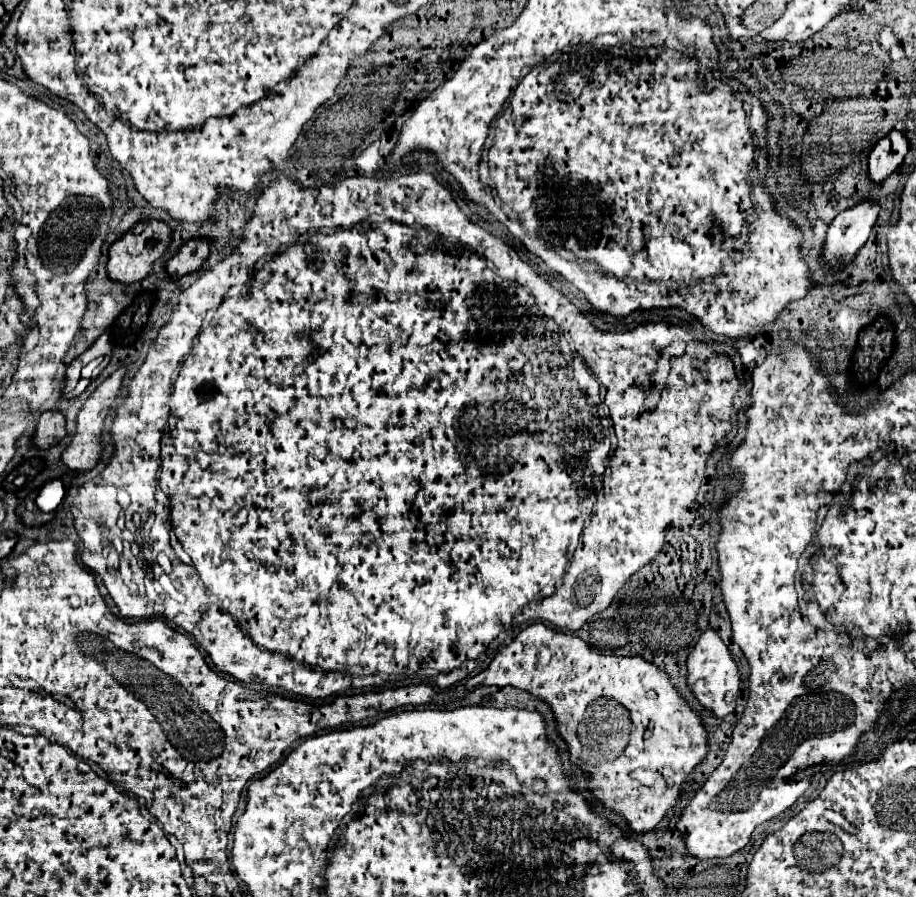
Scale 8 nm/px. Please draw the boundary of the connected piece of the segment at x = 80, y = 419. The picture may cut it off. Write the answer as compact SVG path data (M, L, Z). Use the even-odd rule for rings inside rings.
M120 368L114 374L110 374L102 384L98 384L98 388L88 396L86 404L80 408L80 412L76 416L76 434L60 456L62 464L66 468L76 470L76 472L88 472L98 464L98 460L100 460L100 426L104 424L104 416L108 412L108 406L112 406L116 400L116 394L120 390L124 374L126 374L126 368Z

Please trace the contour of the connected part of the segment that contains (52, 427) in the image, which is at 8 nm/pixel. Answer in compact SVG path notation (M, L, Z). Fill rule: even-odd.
M58 410L44 412L44 414L36 420L36 432L34 432L32 444L34 444L36 448L40 448L40 450L46 450L46 448L58 444L64 436L66 436L64 416L62 416Z

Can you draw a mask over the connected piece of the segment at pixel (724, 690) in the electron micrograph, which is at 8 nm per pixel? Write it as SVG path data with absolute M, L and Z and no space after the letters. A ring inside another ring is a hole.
M706 630L702 638L698 640L696 648L688 656L688 676L686 676L688 688L694 694L694 698L712 712L716 718L726 718L734 706L726 702L728 694L738 694L740 692L740 674L736 668L736 662L728 650L728 646L720 640L716 630Z

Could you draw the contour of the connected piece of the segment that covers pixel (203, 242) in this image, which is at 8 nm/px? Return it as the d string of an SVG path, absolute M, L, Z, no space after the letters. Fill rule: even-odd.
M194 238L188 240L186 244L180 246L178 254L174 254L166 264L164 270L166 274L170 274L170 278L182 278L190 272L196 272L202 268L204 260L210 254L210 240L206 238Z

